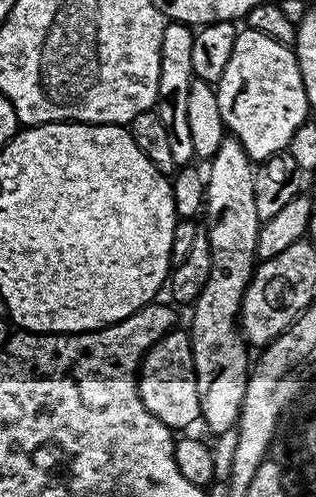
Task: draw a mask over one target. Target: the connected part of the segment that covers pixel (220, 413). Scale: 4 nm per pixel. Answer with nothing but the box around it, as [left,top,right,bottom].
[191,136,260,434]

